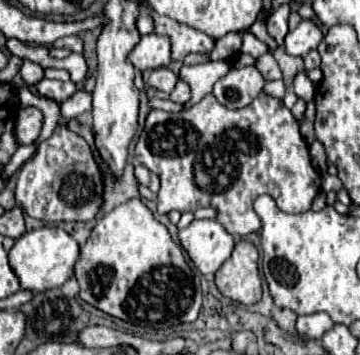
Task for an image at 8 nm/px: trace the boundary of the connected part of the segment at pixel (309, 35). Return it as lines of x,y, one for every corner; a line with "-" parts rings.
302,20
296,30
288,32
284,38
286,54
290,56
306,56
312,48
316,48
322,40
320,28
312,20

